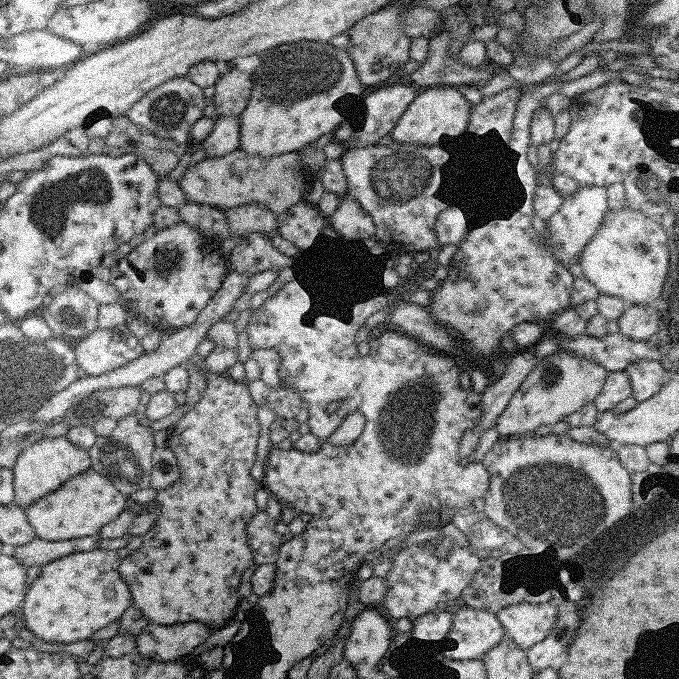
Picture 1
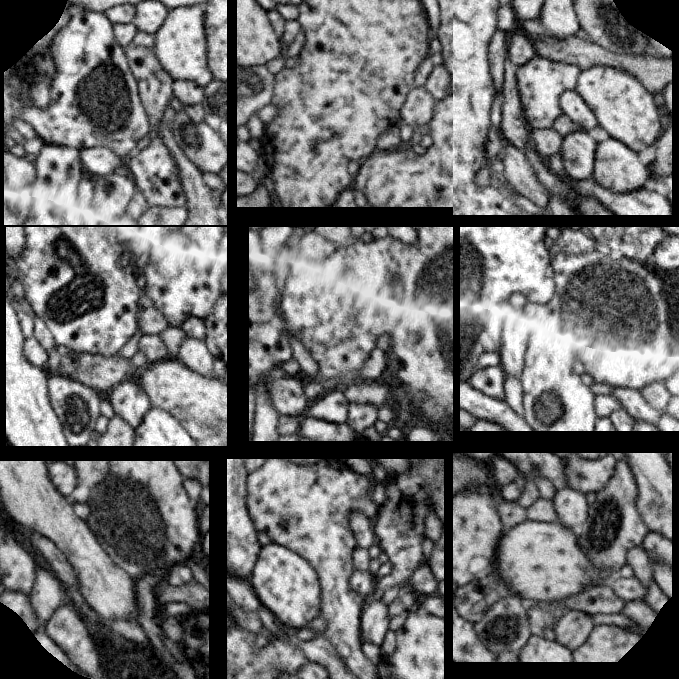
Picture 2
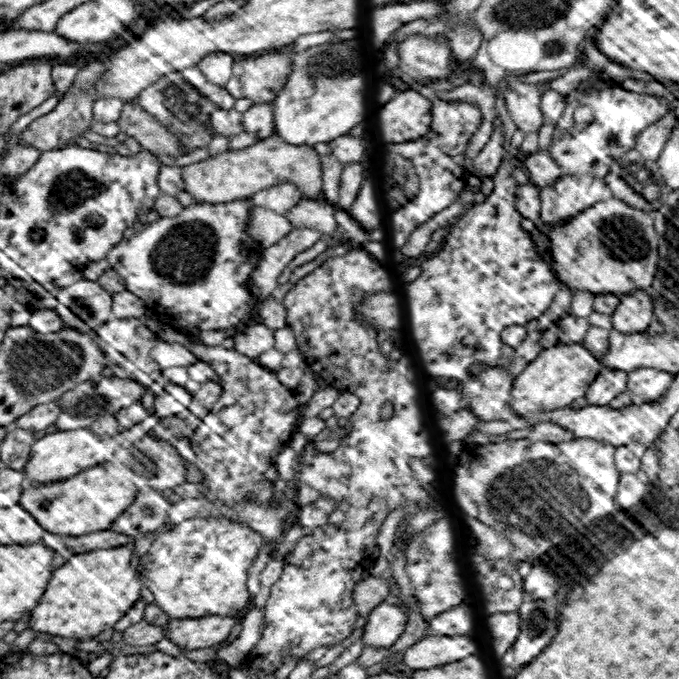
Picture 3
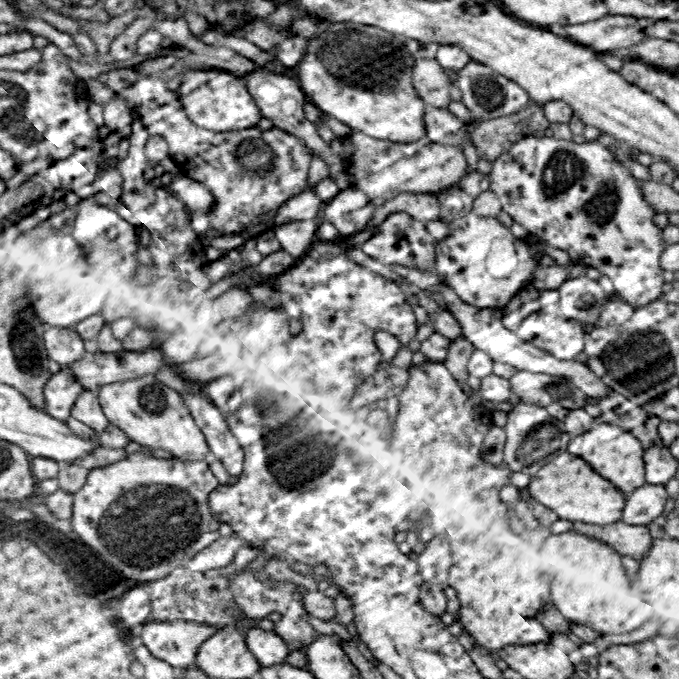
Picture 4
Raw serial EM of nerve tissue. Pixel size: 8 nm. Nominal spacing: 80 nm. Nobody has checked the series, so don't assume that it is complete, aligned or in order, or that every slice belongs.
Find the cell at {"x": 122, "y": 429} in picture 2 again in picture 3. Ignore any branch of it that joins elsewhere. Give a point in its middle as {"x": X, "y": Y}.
{"x": 263, "y": 77}

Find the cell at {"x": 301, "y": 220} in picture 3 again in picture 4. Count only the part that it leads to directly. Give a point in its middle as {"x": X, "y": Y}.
{"x": 349, "y": 211}

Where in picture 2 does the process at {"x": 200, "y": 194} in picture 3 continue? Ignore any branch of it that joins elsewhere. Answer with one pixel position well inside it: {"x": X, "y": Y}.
{"x": 208, "y": 408}

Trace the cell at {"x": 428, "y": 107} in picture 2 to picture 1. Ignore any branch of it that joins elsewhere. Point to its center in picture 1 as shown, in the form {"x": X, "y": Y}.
{"x": 265, "y": 543}

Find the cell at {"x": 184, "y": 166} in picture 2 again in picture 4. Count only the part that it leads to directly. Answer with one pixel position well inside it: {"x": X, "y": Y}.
{"x": 482, "y": 328}

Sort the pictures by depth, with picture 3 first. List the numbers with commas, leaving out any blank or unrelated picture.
3, 1, 4, 2

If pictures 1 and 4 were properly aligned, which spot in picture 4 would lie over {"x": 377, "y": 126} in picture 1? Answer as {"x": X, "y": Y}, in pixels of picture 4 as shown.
{"x": 278, "y": 108}

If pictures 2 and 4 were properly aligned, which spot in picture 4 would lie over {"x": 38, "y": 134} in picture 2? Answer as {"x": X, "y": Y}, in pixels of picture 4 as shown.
{"x": 675, "y": 301}

